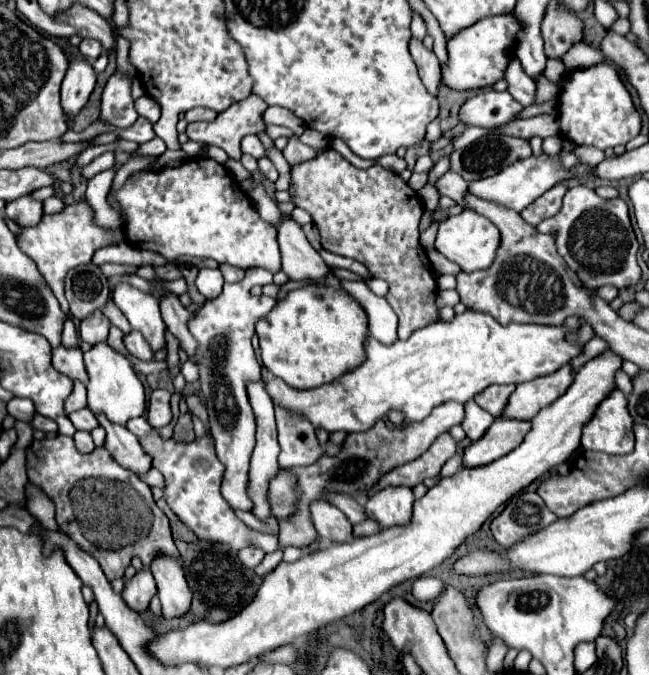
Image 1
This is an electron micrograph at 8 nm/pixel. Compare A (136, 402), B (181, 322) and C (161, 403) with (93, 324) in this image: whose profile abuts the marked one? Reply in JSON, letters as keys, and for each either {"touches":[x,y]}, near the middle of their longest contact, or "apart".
{"A":{"touches":[98,342]},"B":"apart","C":"apart"}

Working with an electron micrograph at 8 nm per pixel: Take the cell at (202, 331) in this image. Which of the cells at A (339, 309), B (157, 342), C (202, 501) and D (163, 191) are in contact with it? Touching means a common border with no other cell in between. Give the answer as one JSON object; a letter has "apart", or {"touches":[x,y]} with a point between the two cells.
{"A":{"touches":[264,316]},"B":"apart","C":{"touches":[222,476]},"D":{"touches":[260,267]}}

